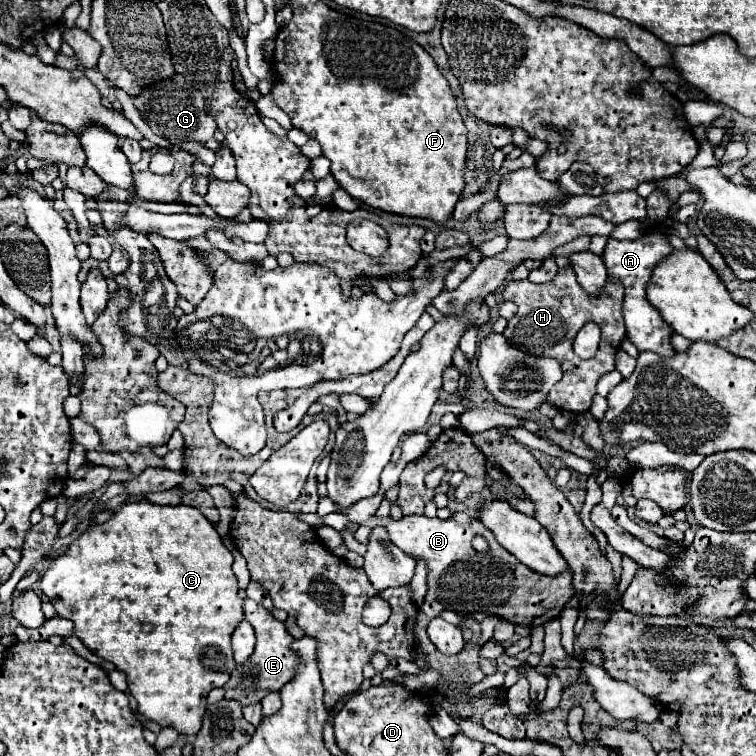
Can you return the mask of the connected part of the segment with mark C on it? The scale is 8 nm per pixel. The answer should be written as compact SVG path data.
M140 499L140 501L120 505L106 523L90 525L68 547L68 551L64 555L56 557L50 563L50 567L42 575L40 589L50 599L50 603L56 607L58 615L64 619L70 619L74 623L74 635L90 651L96 653L98 657L106 659L106 661L112 661L116 665L116 669L126 675L128 691L138 701L138 711L144 717L148 717L150 721L156 721L160 727L172 727L178 733L186 735L188 739L194 739L196 733L200 731L200 725L202 725L208 693L214 687L224 687L224 683L230 679L232 669L236 667L236 661L232 657L232 647L230 647L230 635L236 629L236 625L244 619L244 613L242 613L242 599L238 597L238 583L236 583L236 577L232 573L232 563L234 563L232 553L224 547L218 531L204 515L200 515L200 511L196 511L194 507L188 507L188 505L170 507L170 505L154 505L148 499Z

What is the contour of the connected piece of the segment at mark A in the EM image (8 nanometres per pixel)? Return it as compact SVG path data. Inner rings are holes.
M652 229L642 233L636 241L616 241L610 239L606 245L606 251L602 255L608 275L612 279L618 279L624 285L624 303L622 303L622 317L626 323L626 335L628 339L638 347L638 351L652 351L662 357L672 357L674 347L670 343L672 329L662 321L660 313L648 303L646 299L646 283L650 281L652 269L662 261L666 255L672 253L672 247L668 243L668 237L660 229Z

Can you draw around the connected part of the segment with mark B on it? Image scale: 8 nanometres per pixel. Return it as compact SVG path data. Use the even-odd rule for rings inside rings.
M454 513L450 519L428 519L424 515L408 515L400 521L386 518L369 518L363 523L375 528L382 525L388 531L390 541L412 557L422 557L428 563L428 595L418 611L416 619L416 643L420 651L434 653L436 647L426 635L428 623L438 617L444 609L458 613L464 619L482 621L484 617L500 617L514 625L538 627L556 619L570 597L576 593L572 587L572 569L564 569L560 575L550 577L532 571L530 567L516 561L494 535L478 521L466 513ZM474 535L482 535L490 543L490 553L480 553L472 547Z

